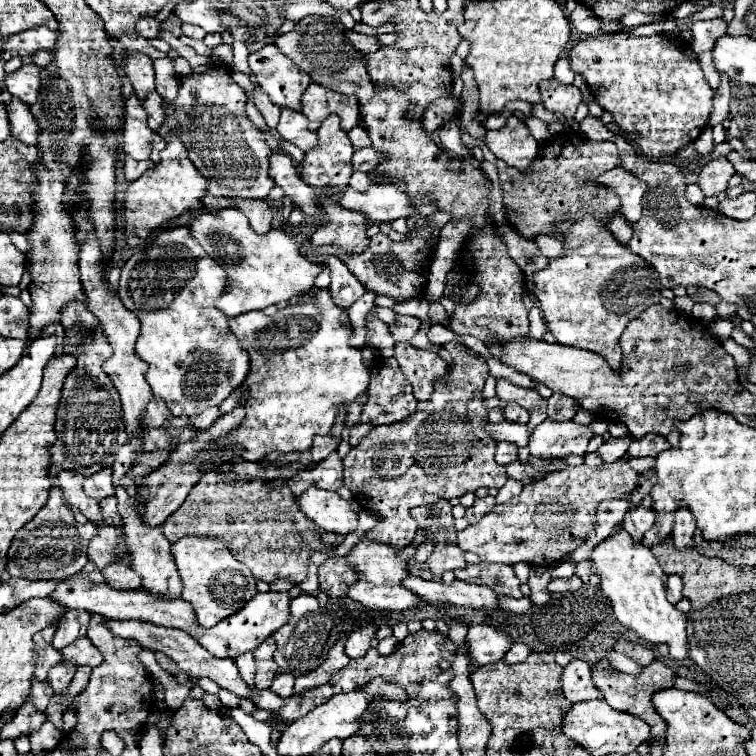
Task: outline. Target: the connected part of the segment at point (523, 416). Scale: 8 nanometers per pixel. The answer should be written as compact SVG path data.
M509 402L503 406L503 416L507 422L519 422L519 424L527 424L529 420L529 412L515 402Z

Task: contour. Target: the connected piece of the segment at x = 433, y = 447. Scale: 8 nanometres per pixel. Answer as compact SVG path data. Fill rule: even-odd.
M447 344L445 346L453 356L453 368L449 370L449 376L439 380L435 384L435 392L427 402L419 402L419 410L405 422L391 424L391 426L375 426L363 440L351 448L351 452L343 458L345 464L345 486L355 494L361 508L375 512L377 524L371 532L367 532L367 538L389 544L391 548L403 548L413 542L417 522L409 514L411 508L417 504L433 504L441 498L451 500L459 498L467 492L475 492L481 486L487 488L501 488L507 482L505 468L495 462L495 446L497 442L485 432L487 424L487 408L483 406L483 384L487 380L487 362L485 358L473 358L467 354L467 348L461 344Z

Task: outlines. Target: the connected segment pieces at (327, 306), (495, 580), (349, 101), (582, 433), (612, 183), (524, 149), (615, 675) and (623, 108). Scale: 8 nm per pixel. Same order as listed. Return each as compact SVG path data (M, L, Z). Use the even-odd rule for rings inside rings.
M327 288L315 290L309 300L291 304L273 316L265 316L263 312L247 312L243 316L229 318L231 332L239 338L239 344L243 344L243 350L247 350L249 354L251 374L247 374L247 380L243 382L243 396L239 398L239 402L245 404L245 418L233 432L215 440L217 446L225 448L241 446L247 452L243 454L243 460L261 462L271 452L281 452L281 454L305 452L311 448L311 438L315 434L329 434L337 410L341 406L351 404L369 386L369 370L361 362L361 350L347 348L347 342L353 336L353 328L343 326L341 318L347 318L347 312L333 302ZM253 324L273 324L265 328L263 334L265 338L271 338L267 350L253 350Z
M485 562L477 566L469 564L463 572L455 572L455 578L493 588L493 592L497 594L505 594L511 598L523 598L513 566L507 566L507 564L485 564Z
M311 84L305 90L301 112L307 116L311 130L317 130L329 114L337 114L341 118L341 128L345 132L349 132L351 128L355 128L359 124L357 98L339 94L335 90L319 86L319 84Z
M541 422L529 440L531 456L539 458L563 458L567 454L585 454L589 440L595 438L595 432L589 426L581 426L575 422Z
M617 166L617 168L601 174L597 178L597 184L613 190L619 196L619 200L621 200L621 216L627 222L635 224L641 218L643 194L647 190L647 184L641 178L633 176L631 172L623 170L621 166Z
M511 116L501 130L487 132L485 142L499 160L505 160L509 166L515 166L521 172L525 172L539 154L539 142L515 116Z
M655 660L651 662L649 666L645 666L637 676L633 674L623 674L623 672L617 672L617 670L607 670L607 668L599 668L593 664L593 680L597 684L597 688L603 692L603 698L607 700L609 706L613 706L615 710L627 710L629 714L645 720L649 726L651 726L651 734L653 736L659 736L659 734L665 734L667 730L667 722L655 712L653 704L651 704L651 696L659 690L667 690L667 688L673 688L675 684L675 670L665 666L663 662Z
M629 32L589 36L571 48L567 60L571 70L575 74L581 74L587 82L591 94L595 96L595 102L603 110L611 112L613 122L639 146L643 156L667 162L679 148L695 142L709 120L709 112L713 106L713 90L709 88L691 46L677 36L633 36Z

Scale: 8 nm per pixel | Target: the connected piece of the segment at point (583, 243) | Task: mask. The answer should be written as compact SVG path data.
M591 214L571 224L563 234L563 240L563 256L551 258L547 266L533 276L533 294L539 300L547 328L557 338L557 344L591 350L603 356L607 364L619 372L621 332L633 318L661 298L657 272L647 260L619 244L611 230Z

